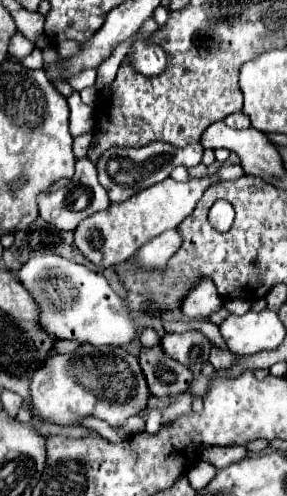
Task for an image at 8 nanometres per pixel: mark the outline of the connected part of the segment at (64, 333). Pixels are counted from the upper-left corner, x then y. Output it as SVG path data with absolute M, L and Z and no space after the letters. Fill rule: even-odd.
M54 253L30 257L16 277L38 303L42 329L56 339L70 339L90 345L128 345L136 337L136 327L124 301L112 291L102 273L90 271Z

